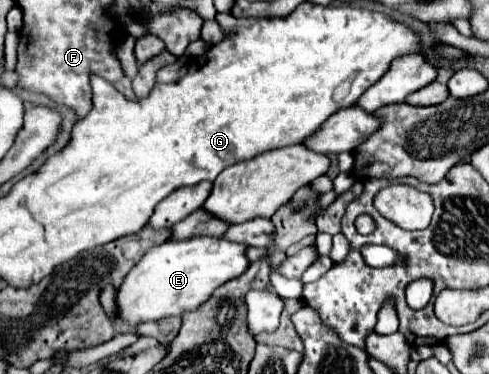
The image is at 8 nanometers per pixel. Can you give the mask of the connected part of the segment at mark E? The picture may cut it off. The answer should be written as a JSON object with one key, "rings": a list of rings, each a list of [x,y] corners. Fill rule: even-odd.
{"rings":[[[190,237],[170,239],[154,245],[126,275],[118,289],[120,321],[136,327],[140,321],[156,321],[170,315],[182,315],[188,309],[202,305],[216,287],[240,277],[250,261],[246,259],[246,245],[224,237]]]}

